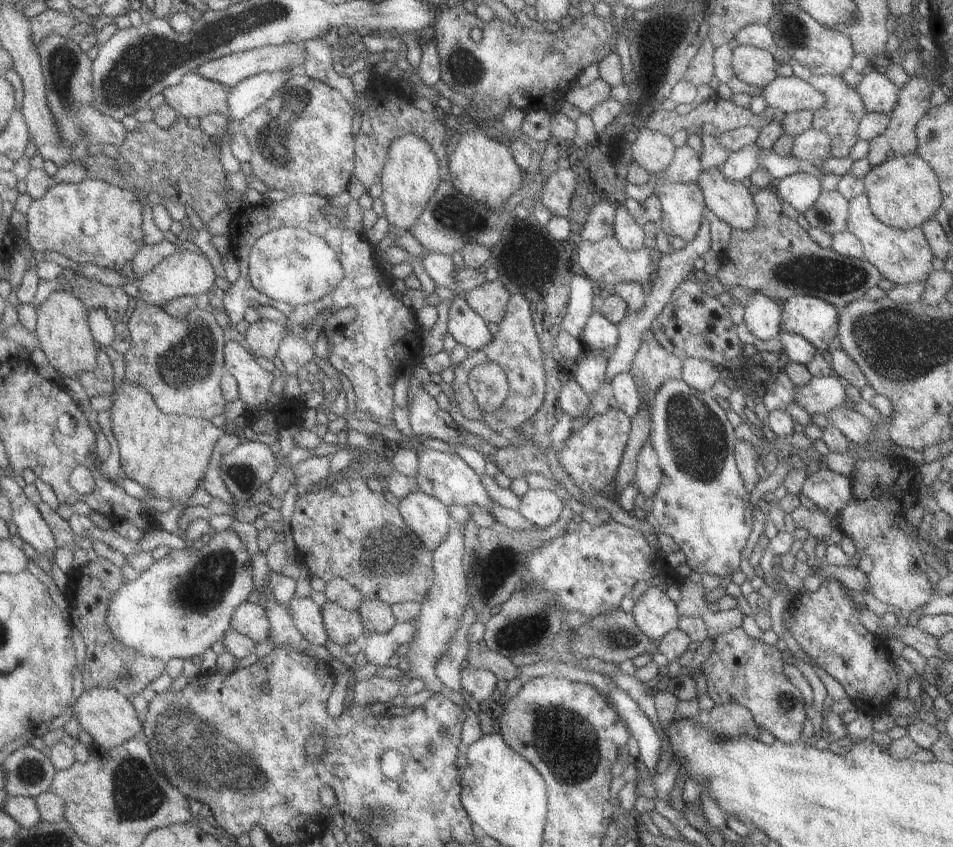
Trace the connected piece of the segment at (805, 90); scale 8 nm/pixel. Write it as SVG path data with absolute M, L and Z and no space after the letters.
M797 76L776 77L760 92L768 107L776 109L782 115L800 109L813 112L825 101L824 95L817 91L809 82Z

